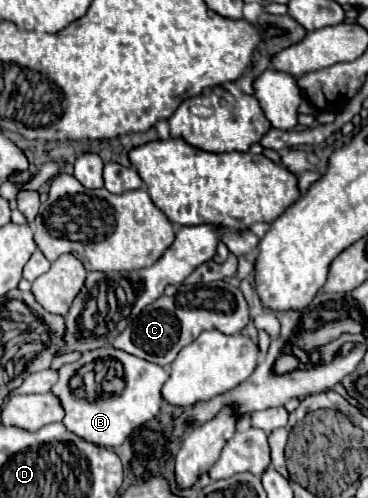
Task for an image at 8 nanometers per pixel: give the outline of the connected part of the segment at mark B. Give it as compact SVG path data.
M111 344L108 345L108 351L112 351L112 359L120 359L122 369L124 369L124 389L120 393L114 393L114 397L107 399L98 399L98 401L88 401L88 399L80 399L72 393L70 389L70 379L74 377L76 369L78 369L78 361L62 365L58 369L58 381L54 383L54 387L50 389L52 395L58 397L60 405L64 407L64 427L68 431L72 431L74 435L82 437L88 443L100 445L100 447L118 447L122 445L122 441L142 423L150 421L150 417L154 417L154 413L158 413L160 405L162 405L162 385L166 383L166 369L144 361L136 355L130 355L126 351L115 349Z

